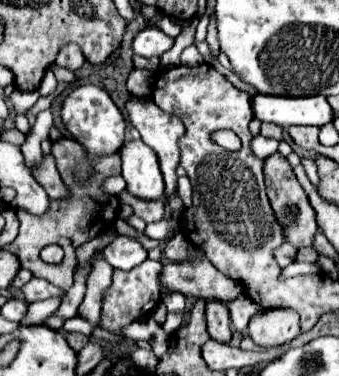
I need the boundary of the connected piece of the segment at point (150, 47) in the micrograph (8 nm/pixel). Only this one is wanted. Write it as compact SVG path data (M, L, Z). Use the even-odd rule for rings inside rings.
M148 26L134 36L132 48L136 54L150 58L150 56L162 56L166 50L172 48L172 44L174 44L174 38L166 36L162 30L154 26Z

